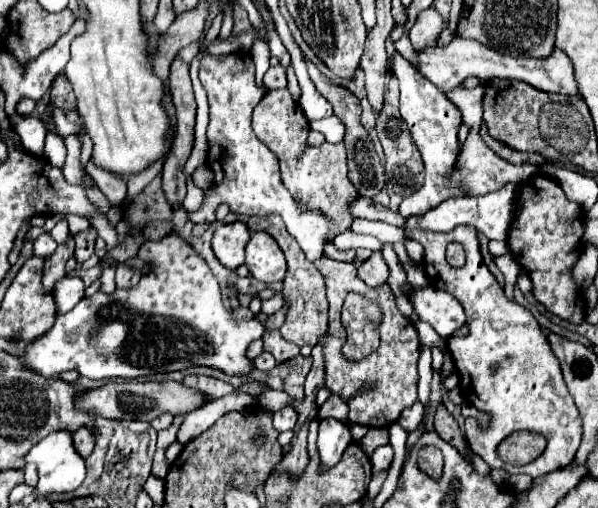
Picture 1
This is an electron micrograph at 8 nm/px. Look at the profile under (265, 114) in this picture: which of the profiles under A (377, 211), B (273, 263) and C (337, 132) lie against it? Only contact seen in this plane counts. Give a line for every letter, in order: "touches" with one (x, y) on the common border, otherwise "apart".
A: touches (350, 204)
B: apart
C: touches (333, 143)

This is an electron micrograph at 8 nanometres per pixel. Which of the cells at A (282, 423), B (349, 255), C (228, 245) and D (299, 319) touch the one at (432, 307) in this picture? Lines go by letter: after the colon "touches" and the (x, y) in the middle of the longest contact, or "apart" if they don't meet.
A: apart
B: apart
C: apart
D: apart

